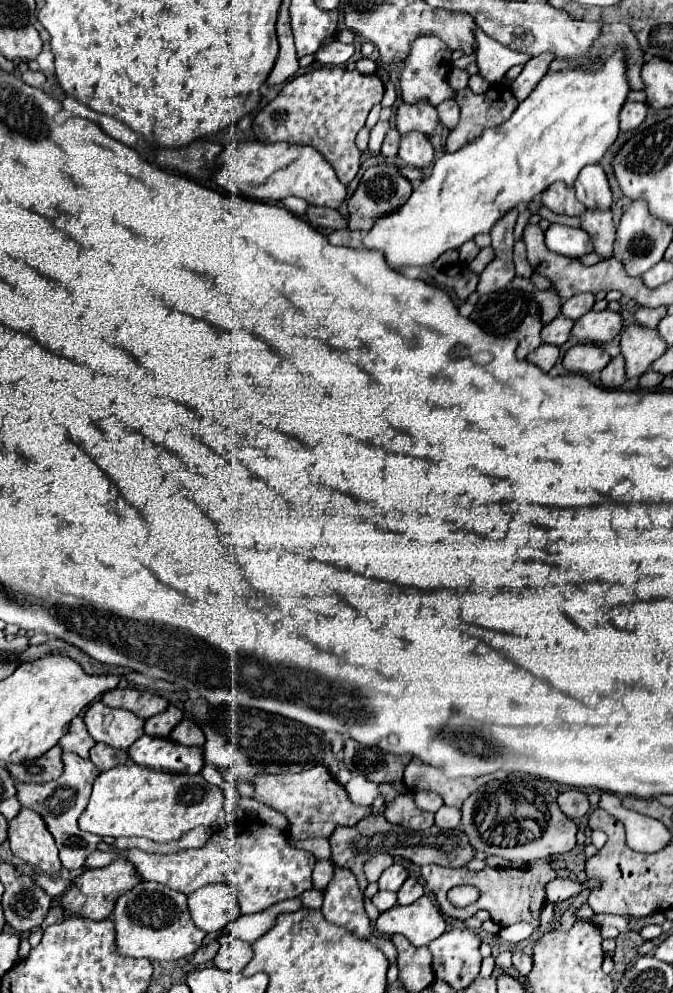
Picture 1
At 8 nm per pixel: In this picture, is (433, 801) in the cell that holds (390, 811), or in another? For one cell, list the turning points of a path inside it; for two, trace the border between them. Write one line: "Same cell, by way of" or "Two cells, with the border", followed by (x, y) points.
Two cells, with the border (412, 794), (414, 797), (414, 802), (416, 803), (416, 806), (420, 808), (420, 810), (435, 813)

